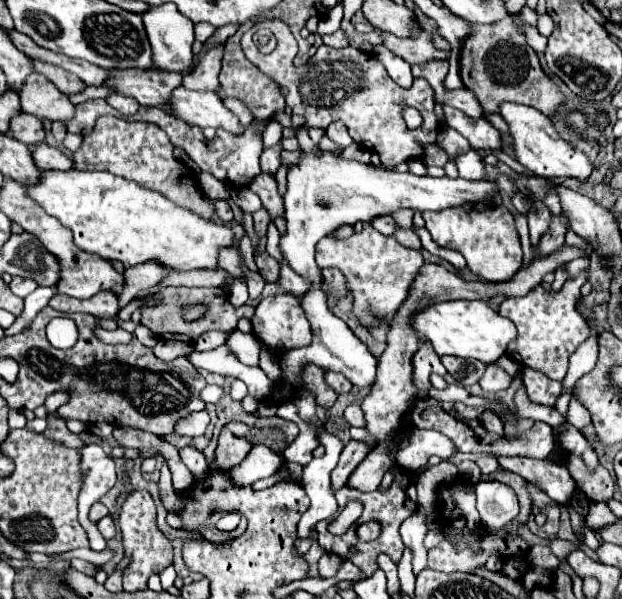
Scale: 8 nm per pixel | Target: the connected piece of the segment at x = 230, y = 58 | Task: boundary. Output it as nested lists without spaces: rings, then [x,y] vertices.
[[[249,21],[241,25],[237,30],[237,34],[231,36],[231,38],[227,38],[227,42],[225,42],[223,68],[221,68],[221,74],[219,74],[219,82],[221,82],[219,96],[221,98],[225,98],[225,96],[229,98],[231,96],[231,98],[243,100],[249,106],[253,118],[259,120],[259,122],[265,122],[265,120],[271,120],[271,116],[275,116],[275,114],[279,114],[279,112],[285,110],[285,98],[281,94],[281,86],[277,82],[273,82],[271,78],[267,78],[255,64],[251,64],[245,58],[241,46],[239,46],[239,38],[243,36],[243,32],[249,30],[249,25],[251,26]]]

